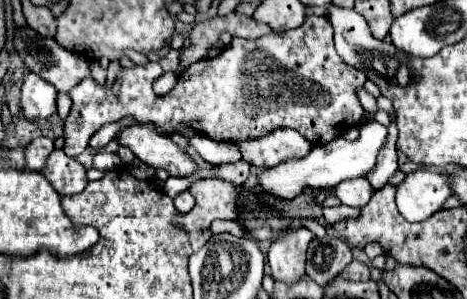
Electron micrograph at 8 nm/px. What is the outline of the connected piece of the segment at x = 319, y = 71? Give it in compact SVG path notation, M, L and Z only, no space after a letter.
M307 16L301 28L281 32L281 34L267 34L261 40L243 40L233 38L231 44L217 54L215 58L205 58L201 62L191 64L177 80L177 86L165 94L157 96L153 92L153 82L163 73L158 62L147 62L143 66L131 66L121 68L115 82L119 82L119 90L115 92L113 86L99 86L91 76L81 80L69 96L73 100L71 112L63 126L63 138L65 146L63 150L55 150L43 168L45 178L51 182L51 186L61 194L79 194L87 186L87 168L79 164L75 154L81 154L87 148L89 138L103 126L111 122L119 121L127 116L135 118L139 124L155 124L161 132L171 134L177 126L187 126L195 130L197 134L203 134L215 142L239 142L239 140L253 140L261 138L277 128L293 128L301 136L305 136L313 144L327 144L333 138L341 136L347 128L367 120L367 114L357 98L357 92L363 88L367 76L359 72L357 68L345 64L341 56L335 52L333 46L333 26L329 24L327 16Z

